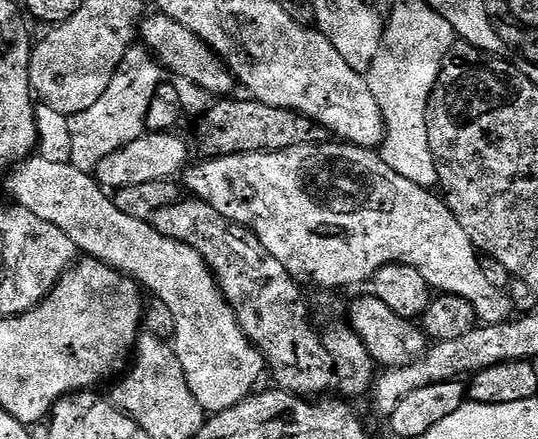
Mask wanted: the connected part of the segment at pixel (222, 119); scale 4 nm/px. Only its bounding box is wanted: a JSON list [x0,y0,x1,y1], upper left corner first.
[197,100,330,158]

